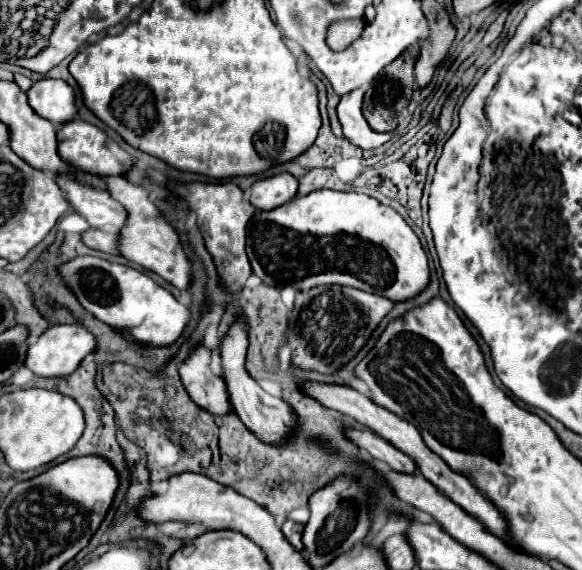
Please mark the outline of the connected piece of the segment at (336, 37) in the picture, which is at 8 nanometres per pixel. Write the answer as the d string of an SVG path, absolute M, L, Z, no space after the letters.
M341 19L329 25L327 29L327 45L331 51L343 51L359 33L363 31L363 19Z

